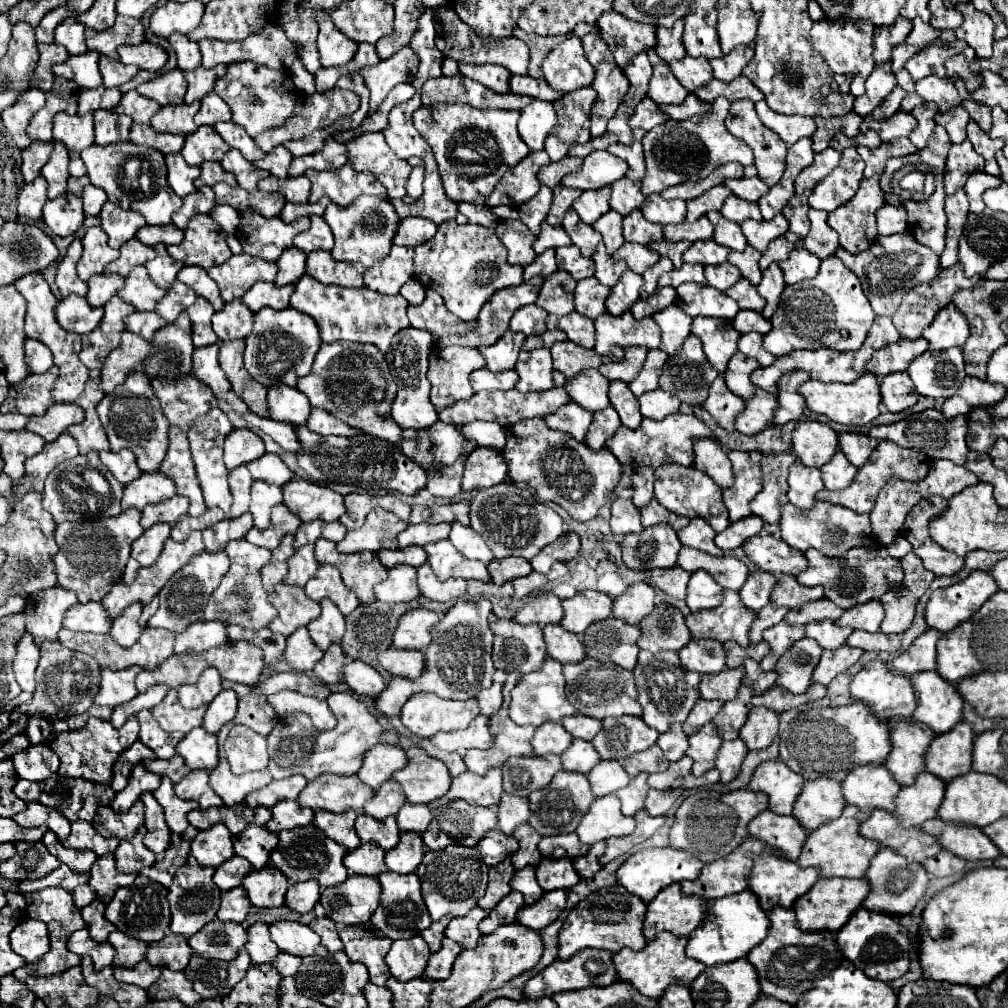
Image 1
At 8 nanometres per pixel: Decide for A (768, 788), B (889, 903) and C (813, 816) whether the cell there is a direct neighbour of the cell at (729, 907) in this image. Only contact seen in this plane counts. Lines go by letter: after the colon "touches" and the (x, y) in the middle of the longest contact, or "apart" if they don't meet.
A: apart
B: apart
C: apart

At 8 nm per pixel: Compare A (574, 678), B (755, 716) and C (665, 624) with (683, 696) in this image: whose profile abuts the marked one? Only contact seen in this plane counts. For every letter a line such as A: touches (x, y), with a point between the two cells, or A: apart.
A: touches (637, 693)
B: apart
C: touches (658, 651)

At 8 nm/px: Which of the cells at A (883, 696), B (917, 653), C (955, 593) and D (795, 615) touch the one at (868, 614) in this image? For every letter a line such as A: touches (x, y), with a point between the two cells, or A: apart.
A: apart
B: apart
C: apart
D: touches (839, 616)

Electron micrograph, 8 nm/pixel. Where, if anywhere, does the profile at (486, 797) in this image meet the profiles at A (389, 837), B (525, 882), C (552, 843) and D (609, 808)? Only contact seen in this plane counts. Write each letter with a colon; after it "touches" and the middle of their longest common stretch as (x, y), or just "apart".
A: apart
B: apart
C: apart
D: apart

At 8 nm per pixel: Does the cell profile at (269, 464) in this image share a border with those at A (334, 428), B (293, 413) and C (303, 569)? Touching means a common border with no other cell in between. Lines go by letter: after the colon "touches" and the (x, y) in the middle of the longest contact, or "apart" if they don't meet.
A: apart
B: apart
C: apart

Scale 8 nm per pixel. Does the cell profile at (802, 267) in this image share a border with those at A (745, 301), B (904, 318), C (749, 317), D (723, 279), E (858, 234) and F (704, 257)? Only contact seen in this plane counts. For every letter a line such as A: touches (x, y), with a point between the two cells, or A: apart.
A: apart
B: apart
C: apart
D: apart
E: apart
F: apart

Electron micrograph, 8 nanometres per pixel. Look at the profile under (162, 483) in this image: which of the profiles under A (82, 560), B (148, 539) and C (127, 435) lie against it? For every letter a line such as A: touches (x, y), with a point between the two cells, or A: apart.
A: touches (134, 508)
B: apart
C: touches (150, 473)

